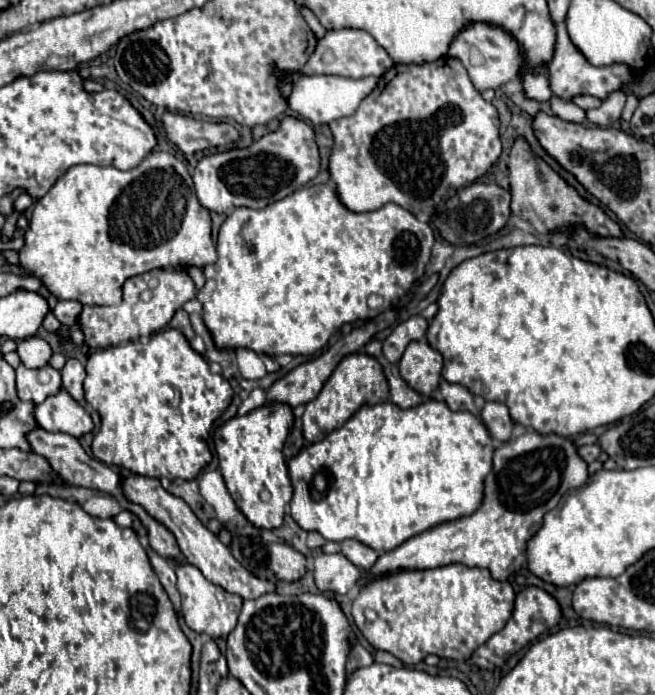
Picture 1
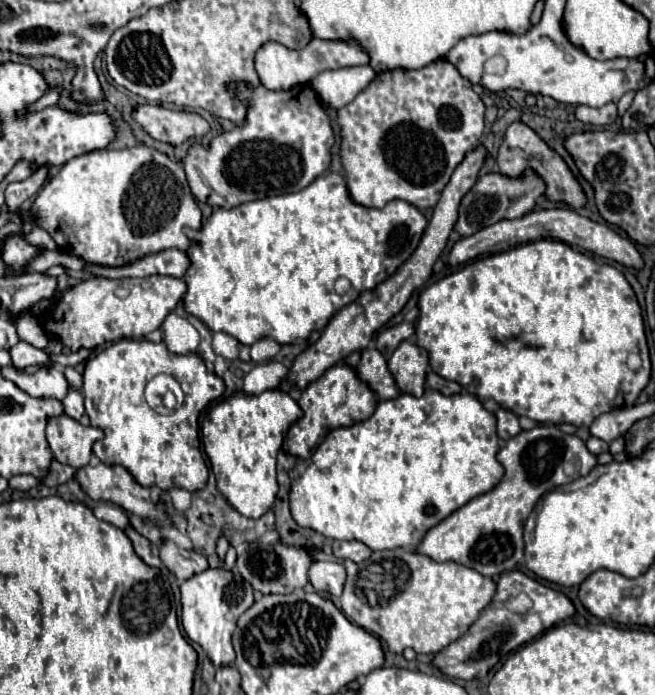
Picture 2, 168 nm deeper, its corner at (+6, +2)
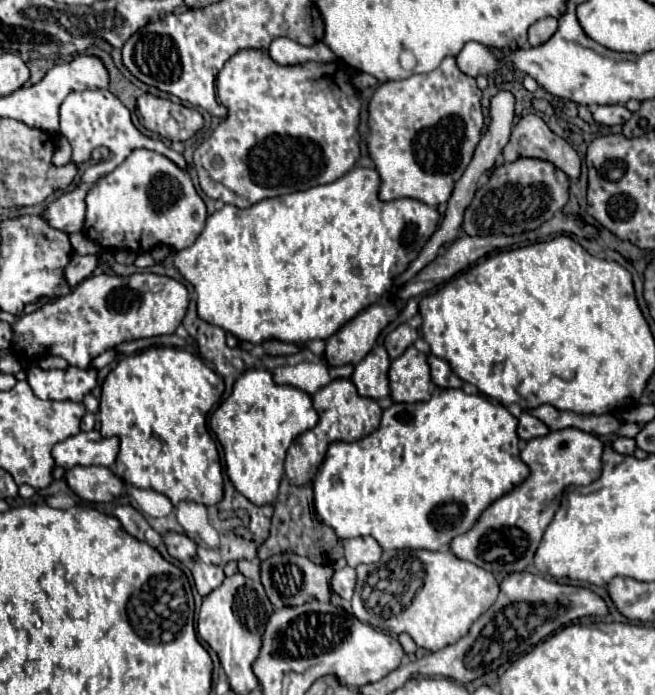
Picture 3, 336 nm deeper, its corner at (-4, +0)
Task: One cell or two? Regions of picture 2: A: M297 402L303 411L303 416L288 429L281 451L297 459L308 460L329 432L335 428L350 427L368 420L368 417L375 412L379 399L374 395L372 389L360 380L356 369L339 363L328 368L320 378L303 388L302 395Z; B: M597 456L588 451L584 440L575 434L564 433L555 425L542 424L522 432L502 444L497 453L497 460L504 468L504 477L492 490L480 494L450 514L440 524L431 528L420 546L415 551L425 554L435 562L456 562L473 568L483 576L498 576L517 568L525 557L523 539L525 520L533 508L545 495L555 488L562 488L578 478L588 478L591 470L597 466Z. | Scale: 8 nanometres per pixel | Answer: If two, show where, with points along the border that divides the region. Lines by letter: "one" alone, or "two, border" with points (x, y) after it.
A: one
B: one

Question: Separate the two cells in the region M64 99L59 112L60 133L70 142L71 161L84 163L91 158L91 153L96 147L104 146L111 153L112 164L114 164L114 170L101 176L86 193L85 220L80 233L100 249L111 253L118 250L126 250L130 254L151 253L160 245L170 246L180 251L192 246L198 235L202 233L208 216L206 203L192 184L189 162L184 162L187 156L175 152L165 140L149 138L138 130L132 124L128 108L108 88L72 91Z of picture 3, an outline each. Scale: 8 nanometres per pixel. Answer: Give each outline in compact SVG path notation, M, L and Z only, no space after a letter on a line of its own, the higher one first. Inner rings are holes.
M87 89L83 91L72 91L64 98L60 106L60 133L70 142L72 148L73 163L84 163L91 158L91 153L96 147L104 146L111 153L112 164L120 165L124 159L128 158L131 152L137 149L146 149L158 152L167 156L169 160L178 164L181 168L189 166L189 162L184 162L187 158L179 152L175 152L169 147L168 142L163 139L153 139L145 136L130 118L130 111L121 100L116 98L110 89Z
M137 149L128 155L114 170L101 176L85 197L85 220L80 233L98 245L100 249L111 253L126 250L130 254L152 252L160 245L170 246L177 251L192 246L207 219L207 207L199 196L189 166L181 168L167 156L146 149Z

